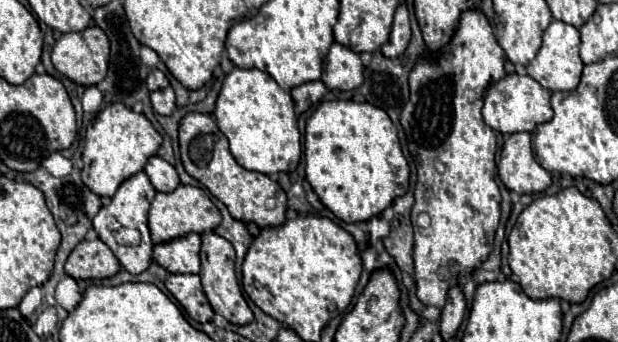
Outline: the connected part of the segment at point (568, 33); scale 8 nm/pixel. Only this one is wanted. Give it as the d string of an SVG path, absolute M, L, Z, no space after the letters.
M551 21L543 33L543 45L535 59L527 63L527 73L549 91L573 91L581 79L583 61L579 57L579 29L563 21Z

